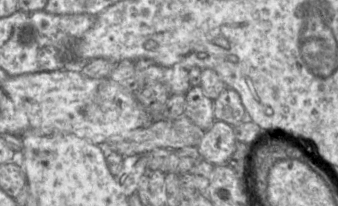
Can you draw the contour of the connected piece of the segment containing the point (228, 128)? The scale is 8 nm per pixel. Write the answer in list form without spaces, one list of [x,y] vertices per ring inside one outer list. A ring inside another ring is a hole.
[[[215,120],[204,132],[197,149],[204,160],[215,166],[227,163],[236,142],[233,127],[224,121]]]

